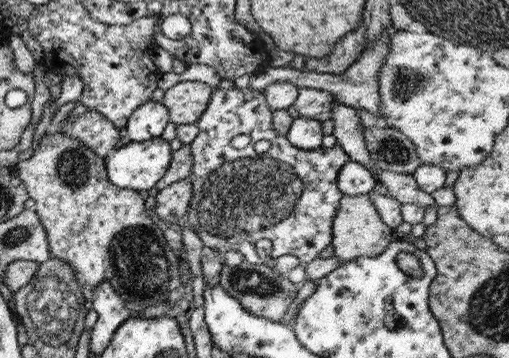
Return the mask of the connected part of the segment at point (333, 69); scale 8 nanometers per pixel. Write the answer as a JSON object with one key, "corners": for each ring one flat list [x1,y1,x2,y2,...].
{"corners":[[358,25,350,35,338,39,331,49,330,55,324,59,312,59,294,54,287,67,300,72,328,73,342,75,342,73,356,61,361,54,364,42,364,25]]}

